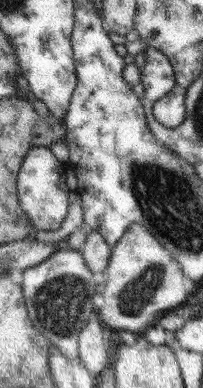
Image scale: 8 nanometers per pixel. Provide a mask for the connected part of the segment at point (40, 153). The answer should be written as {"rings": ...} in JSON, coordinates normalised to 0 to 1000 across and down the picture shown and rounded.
{"rings":[[[182,379],[118,407],[99,438],[103,521],[123,521],[123,546],[187,593],[266,595],[300,588],[300,572],[330,557],[340,536],[340,495],[320,474],[320,433],[310,423],[251,397],[246,381]]]}

